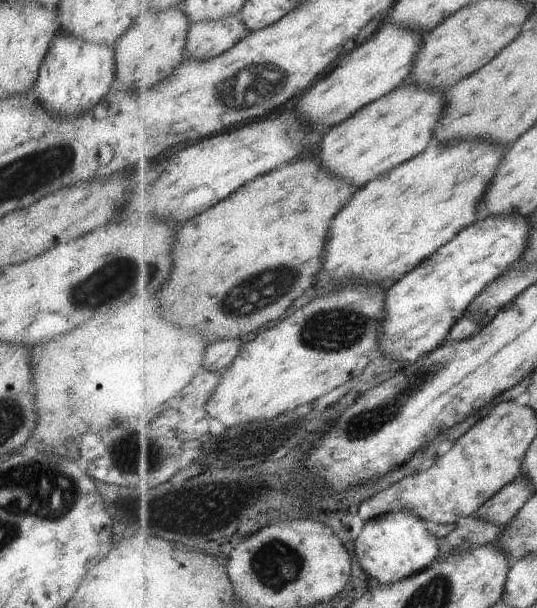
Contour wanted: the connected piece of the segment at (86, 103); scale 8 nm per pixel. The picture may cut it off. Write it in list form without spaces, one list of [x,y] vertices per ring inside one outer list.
[[[57,32],[39,65],[32,86],[33,94],[51,114],[75,116],[79,112],[91,110],[95,102],[107,94],[109,82],[114,80],[114,66],[113,51],[109,44],[93,43],[69,33]]]

